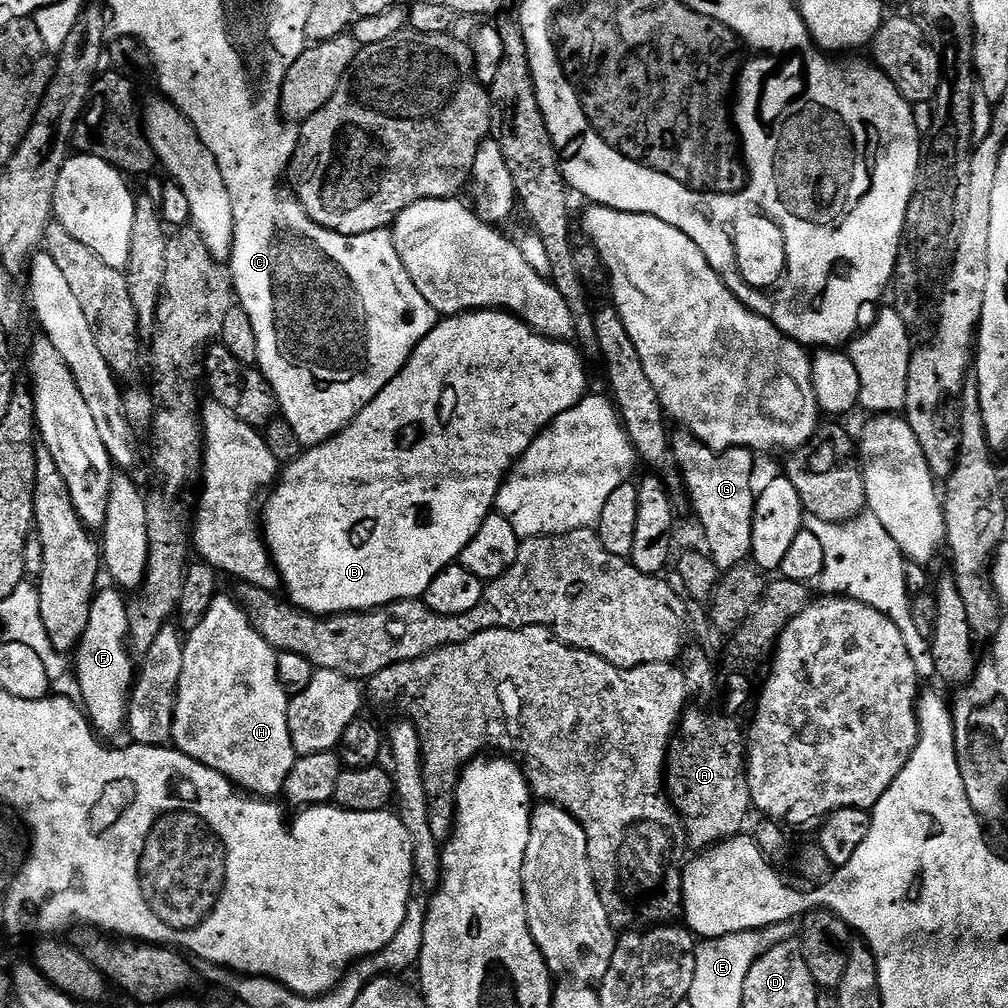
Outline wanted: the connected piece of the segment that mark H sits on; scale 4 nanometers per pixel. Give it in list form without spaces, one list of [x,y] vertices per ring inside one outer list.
[[[223,594],[216,596],[208,612],[201,617],[201,624],[187,633],[183,643],[185,658],[177,688],[171,743],[182,754],[202,762],[202,766],[218,770],[218,774],[253,797],[279,797],[298,755],[288,725],[290,697],[278,682],[276,649],[268,645],[258,630],[254,630],[250,618],[235,599]]]

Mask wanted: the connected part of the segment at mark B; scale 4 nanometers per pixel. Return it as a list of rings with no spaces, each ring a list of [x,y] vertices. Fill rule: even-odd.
[[[505,310],[470,311],[441,319],[436,327],[430,330],[430,334],[426,334],[426,338],[422,338],[420,345],[412,351],[412,357],[408,359],[404,369],[348,423],[348,427],[340,431],[337,436],[330,437],[324,444],[304,450],[295,461],[289,463],[281,471],[274,487],[267,493],[262,504],[262,535],[267,551],[272,553],[272,563],[276,565],[276,570],[280,574],[283,591],[288,591],[286,593],[287,599],[304,612],[309,612],[311,616],[343,616],[345,612],[366,612],[382,608],[385,604],[394,604],[397,600],[415,600],[423,597],[430,582],[434,582],[434,578],[442,569],[453,567],[459,561],[460,555],[464,553],[464,547],[470,542],[470,538],[474,538],[474,534],[478,534],[478,530],[487,516],[493,515],[496,496],[504,484],[504,477],[512,471],[512,467],[516,465],[516,461],[520,459],[523,452],[531,449],[534,438],[539,436],[549,424],[552,424],[554,418],[566,414],[566,410],[570,410],[579,400],[584,399],[589,391],[588,376],[584,373],[584,364],[586,365],[585,357],[571,343],[544,337],[543,334],[536,332],[535,329],[520,320],[517,315]]]

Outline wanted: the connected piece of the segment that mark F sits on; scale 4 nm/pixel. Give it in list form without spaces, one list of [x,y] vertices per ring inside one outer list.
[[[108,586],[108,589],[99,589],[92,599],[91,610],[87,628],[83,638],[74,654],[74,674],[78,676],[78,684],[82,692],[80,697],[82,706],[91,722],[93,729],[103,737],[116,736],[125,731],[127,721],[127,709],[136,678],[136,668],[128,652],[128,632],[132,630],[132,616],[128,614],[128,608],[123,598],[125,596],[119,589]]]

